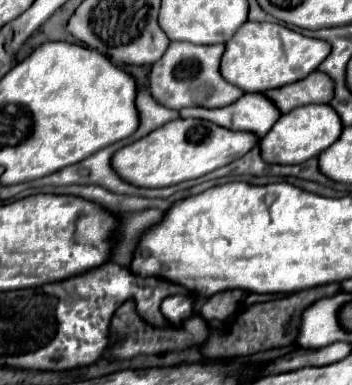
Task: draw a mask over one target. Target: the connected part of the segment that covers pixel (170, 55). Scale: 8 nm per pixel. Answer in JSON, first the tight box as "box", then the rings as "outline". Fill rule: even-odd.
{"box":[149,42,243,110],"outline":[[[171,42],[167,52],[153,64],[149,72],[149,88],[153,98],[171,110],[181,110],[187,106],[221,108],[233,104],[239,96],[243,96],[243,90],[221,78],[219,62],[223,50],[225,50],[223,44],[197,46],[189,42]]]}

